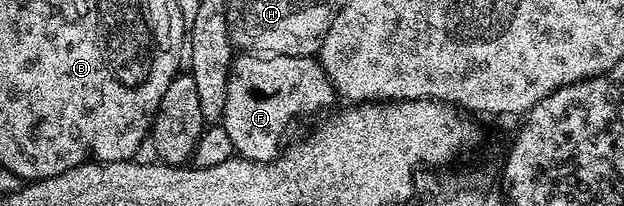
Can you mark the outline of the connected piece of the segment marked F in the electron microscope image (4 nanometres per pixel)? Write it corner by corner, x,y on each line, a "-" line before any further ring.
238,55
228,79
228,99
224,99
224,115
220,124
232,139
235,154
247,161
273,161
280,152
278,144
286,128
301,113
329,110
336,101
334,85
322,70
322,62
314,57
271,57

